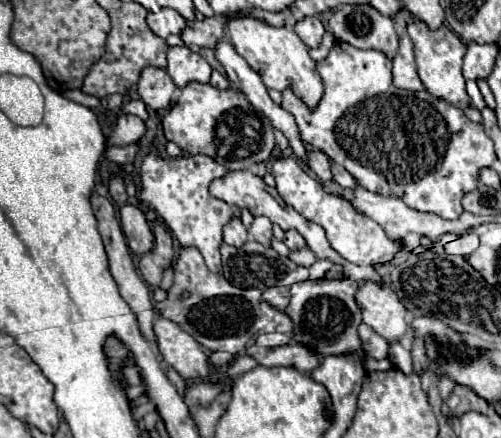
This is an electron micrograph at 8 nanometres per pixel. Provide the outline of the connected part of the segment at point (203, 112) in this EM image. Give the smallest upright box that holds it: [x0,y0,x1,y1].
[161,82,275,172]

